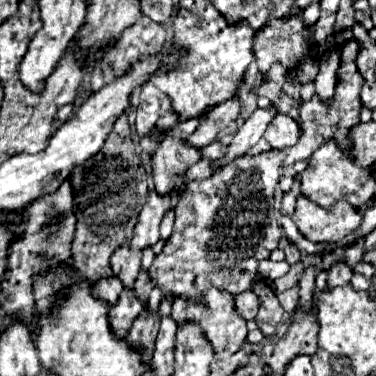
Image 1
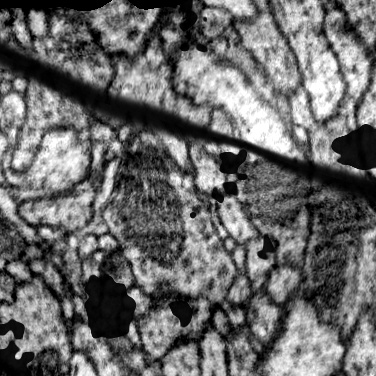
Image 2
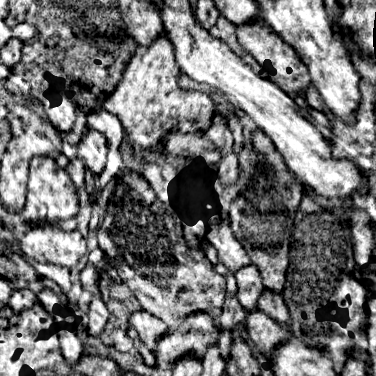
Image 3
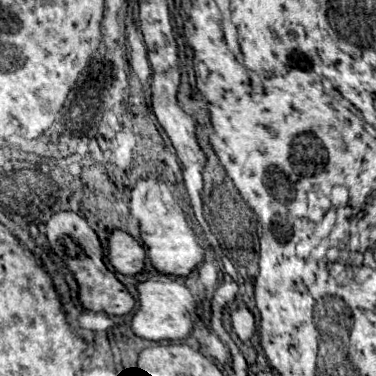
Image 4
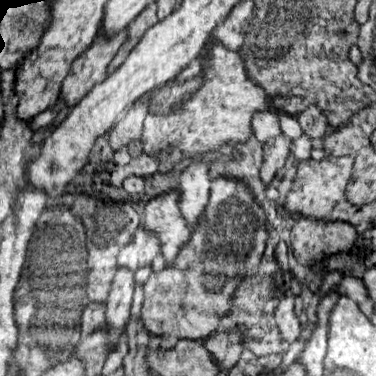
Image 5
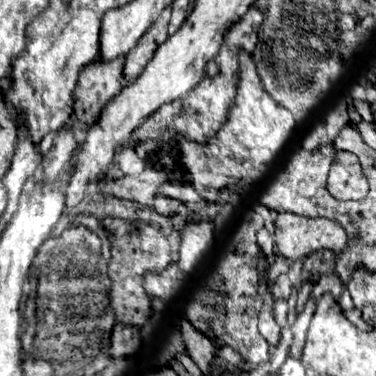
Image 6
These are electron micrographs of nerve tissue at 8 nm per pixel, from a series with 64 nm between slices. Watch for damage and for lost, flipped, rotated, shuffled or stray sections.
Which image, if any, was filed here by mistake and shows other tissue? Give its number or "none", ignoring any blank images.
4

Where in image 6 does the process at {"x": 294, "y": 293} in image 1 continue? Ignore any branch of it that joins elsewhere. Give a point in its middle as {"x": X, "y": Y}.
{"x": 268, "y": 328}

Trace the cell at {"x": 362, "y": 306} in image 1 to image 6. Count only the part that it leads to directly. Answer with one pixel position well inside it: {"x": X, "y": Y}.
{"x": 345, "y": 367}

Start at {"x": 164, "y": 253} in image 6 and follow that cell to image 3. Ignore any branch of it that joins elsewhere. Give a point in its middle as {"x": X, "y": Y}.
{"x": 263, "y": 223}

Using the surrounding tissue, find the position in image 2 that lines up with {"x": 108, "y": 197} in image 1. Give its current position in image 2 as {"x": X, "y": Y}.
{"x": 272, "y": 185}

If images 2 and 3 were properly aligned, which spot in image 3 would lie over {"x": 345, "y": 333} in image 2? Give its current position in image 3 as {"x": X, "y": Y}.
{"x": 334, "y": 347}

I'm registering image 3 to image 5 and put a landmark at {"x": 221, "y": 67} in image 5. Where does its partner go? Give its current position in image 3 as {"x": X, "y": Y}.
{"x": 153, "y": 71}

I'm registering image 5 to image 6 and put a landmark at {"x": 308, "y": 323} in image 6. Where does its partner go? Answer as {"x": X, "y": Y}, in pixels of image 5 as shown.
{"x": 327, "y": 327}

